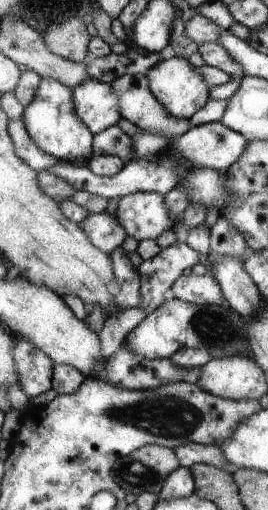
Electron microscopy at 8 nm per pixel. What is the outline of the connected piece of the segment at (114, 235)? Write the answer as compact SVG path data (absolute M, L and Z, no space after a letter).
M107 212L88 215L80 227L91 239L92 245L108 254L120 247L128 236L124 227L116 221L115 215Z

